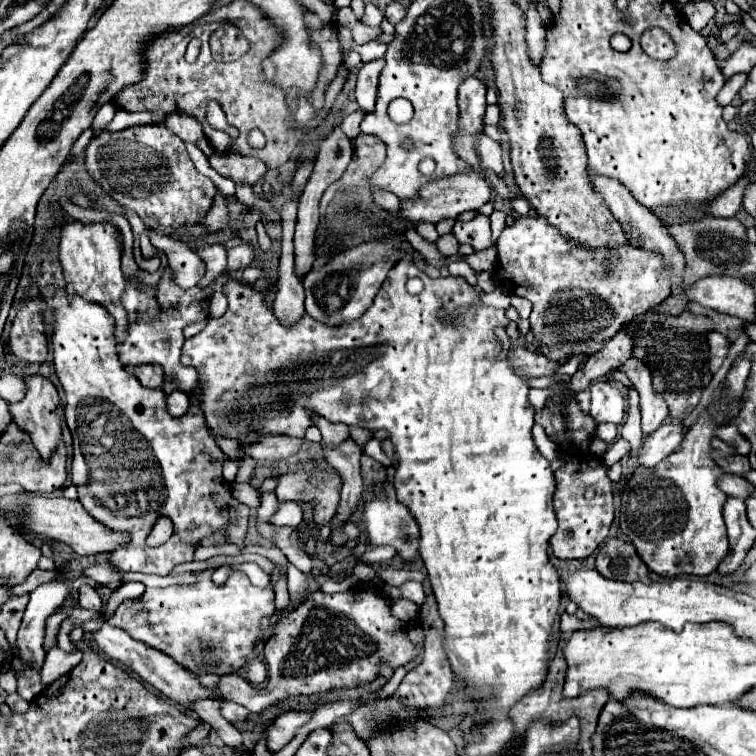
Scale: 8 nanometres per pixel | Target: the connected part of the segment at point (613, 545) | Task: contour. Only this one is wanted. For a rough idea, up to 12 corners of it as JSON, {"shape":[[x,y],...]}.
{"shape":[[606,539],[596,555],[602,577],[648,581],[632,543]]}

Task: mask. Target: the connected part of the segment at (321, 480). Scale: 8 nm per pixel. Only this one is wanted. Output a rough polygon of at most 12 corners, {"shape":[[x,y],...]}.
{"shape":[[334,469],[276,477],[278,501],[314,505],[316,531],[340,501]]}

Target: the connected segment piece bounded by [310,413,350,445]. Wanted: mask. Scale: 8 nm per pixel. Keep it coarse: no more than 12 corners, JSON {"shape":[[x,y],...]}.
{"shape":[[316,413],[310,419],[322,431],[326,445],[338,445],[348,435],[348,425],[330,423]]}

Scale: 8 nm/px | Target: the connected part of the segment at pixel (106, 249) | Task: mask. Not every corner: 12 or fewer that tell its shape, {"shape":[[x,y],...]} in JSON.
{"shape":[[64,221],[68,293],[100,303],[126,337],[120,231]]}

